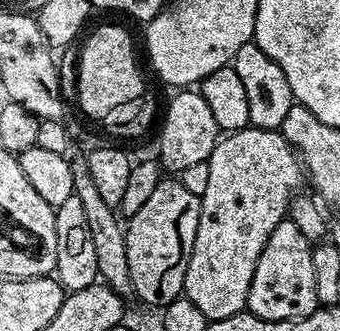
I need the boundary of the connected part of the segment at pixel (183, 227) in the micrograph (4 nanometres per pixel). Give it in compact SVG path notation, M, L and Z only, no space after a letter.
M163 179L156 187L156 191L152 191L152 196L144 203L144 207L140 207L140 211L136 211L136 215L132 215L128 219L128 224L125 226L126 231L126 246L128 247L128 271L130 272L130 288L133 296L138 296L146 305L158 305L157 307L165 307L171 305L173 301L179 300L183 296L184 290L184 275L188 271L188 259L192 255L192 247L196 243L196 231L200 223L200 211L202 210L202 202L196 196L192 195L192 191L188 191L188 187L184 187L181 180L178 179Z

